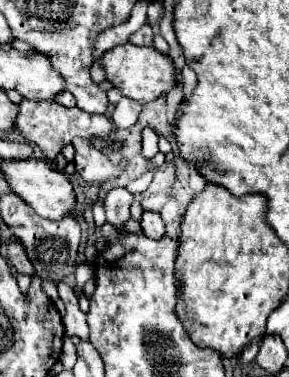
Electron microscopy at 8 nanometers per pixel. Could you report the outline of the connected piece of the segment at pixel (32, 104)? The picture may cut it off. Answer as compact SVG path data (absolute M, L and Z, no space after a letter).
M23 100L19 104L19 116L17 116L17 130L23 134L23 138L43 152L47 160L55 160L63 146L71 144L73 138L99 138L99 140L109 140L109 134L113 130L113 124L107 116L95 116L95 114L85 114L83 110L77 108L65 108L59 106L53 100Z

